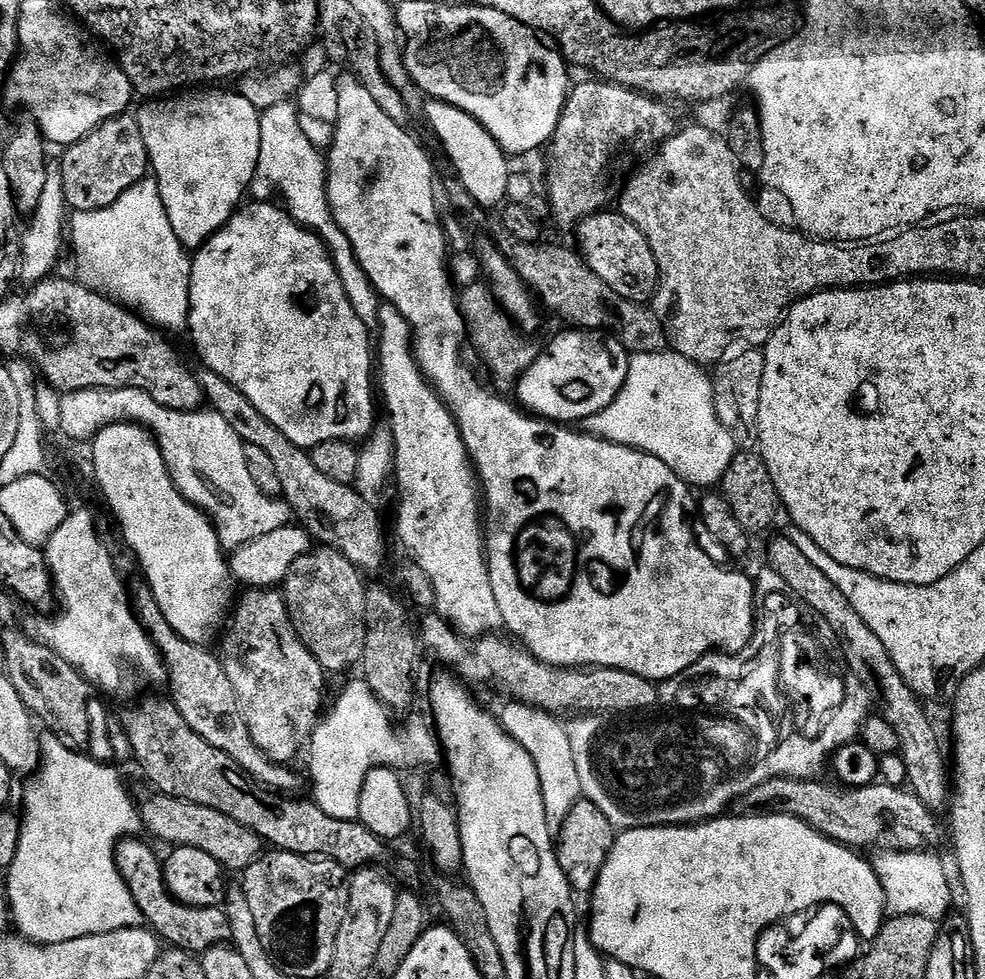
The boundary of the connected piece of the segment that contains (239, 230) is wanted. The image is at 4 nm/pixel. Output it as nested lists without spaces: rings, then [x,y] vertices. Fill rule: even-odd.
[[[249,202],[235,211],[229,220],[199,248],[191,257],[192,273],[190,274],[190,306],[186,332],[192,335],[192,344],[200,355],[203,367],[209,372],[218,374],[230,382],[246,397],[290,442],[298,447],[311,450],[331,440],[345,442],[364,442],[371,435],[376,420],[376,408],[372,405],[374,396],[374,344],[368,341],[368,328],[358,308],[352,304],[350,296],[343,288],[339,274],[333,264],[329,251],[323,241],[310,229],[293,220],[283,207],[275,208],[272,202]]]

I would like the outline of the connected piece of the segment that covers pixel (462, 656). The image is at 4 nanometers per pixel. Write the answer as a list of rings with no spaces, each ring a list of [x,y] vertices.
[[[425,616],[428,617],[424,625],[420,630],[418,628],[423,651],[425,648],[438,663],[448,667],[445,669],[449,673],[469,685],[497,684],[508,695],[507,699],[517,704],[529,704],[553,714],[605,714],[624,712],[627,708],[644,710],[656,700],[657,685],[638,674],[617,668],[556,668],[553,664],[543,664],[537,656],[511,639],[499,640],[496,634],[465,638],[442,617]]]

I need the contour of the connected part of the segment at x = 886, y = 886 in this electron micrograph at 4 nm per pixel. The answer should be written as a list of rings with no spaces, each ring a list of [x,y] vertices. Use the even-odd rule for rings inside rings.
[[[884,850],[877,855],[880,857],[874,860],[876,877],[884,891],[887,911],[892,916],[924,915],[928,919],[940,922],[949,915],[947,912],[952,904],[952,888],[948,885],[943,862],[932,855],[936,854],[928,850],[923,852]]]

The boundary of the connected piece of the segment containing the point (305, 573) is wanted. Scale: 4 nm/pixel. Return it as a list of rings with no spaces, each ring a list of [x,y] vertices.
[[[323,546],[307,552],[298,562],[294,562],[292,571],[285,577],[282,595],[288,607],[288,619],[296,631],[296,637],[310,650],[310,654],[324,667],[325,673],[344,672],[351,664],[359,665],[364,655],[364,594],[365,577],[342,554],[333,548]]]

